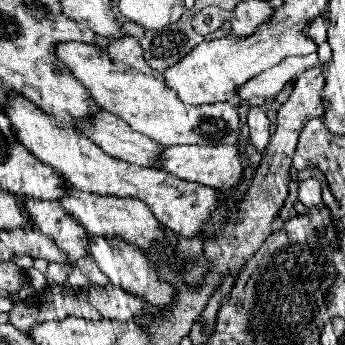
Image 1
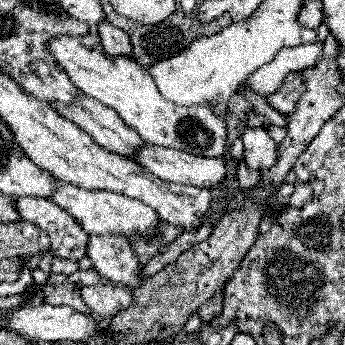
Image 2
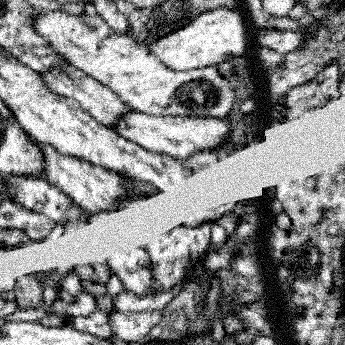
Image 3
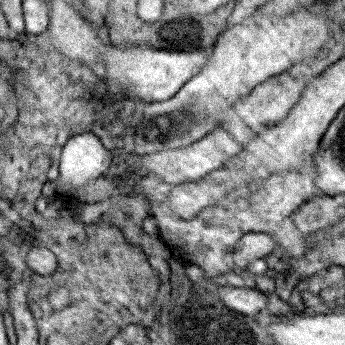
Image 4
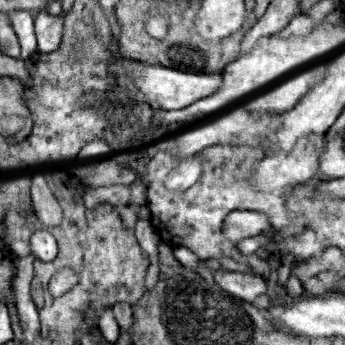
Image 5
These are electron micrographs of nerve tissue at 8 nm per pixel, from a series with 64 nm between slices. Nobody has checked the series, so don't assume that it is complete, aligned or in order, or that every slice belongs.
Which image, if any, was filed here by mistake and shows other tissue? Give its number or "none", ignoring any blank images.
none

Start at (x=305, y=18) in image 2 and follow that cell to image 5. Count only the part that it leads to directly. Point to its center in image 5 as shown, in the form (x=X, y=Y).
(x=48, y=29)

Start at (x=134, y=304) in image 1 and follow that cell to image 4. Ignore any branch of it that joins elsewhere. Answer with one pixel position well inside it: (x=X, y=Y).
(x=248, y=302)

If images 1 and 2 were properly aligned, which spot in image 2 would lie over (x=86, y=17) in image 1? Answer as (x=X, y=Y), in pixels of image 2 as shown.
(x=86, y=15)

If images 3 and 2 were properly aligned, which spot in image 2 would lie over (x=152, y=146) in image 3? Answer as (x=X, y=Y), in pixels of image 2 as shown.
(x=149, y=171)

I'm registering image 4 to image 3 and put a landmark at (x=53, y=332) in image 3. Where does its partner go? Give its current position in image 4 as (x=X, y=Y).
(x=309, y=322)

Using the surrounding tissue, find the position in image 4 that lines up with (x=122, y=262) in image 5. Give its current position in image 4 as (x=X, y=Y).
(x=133, y=281)

